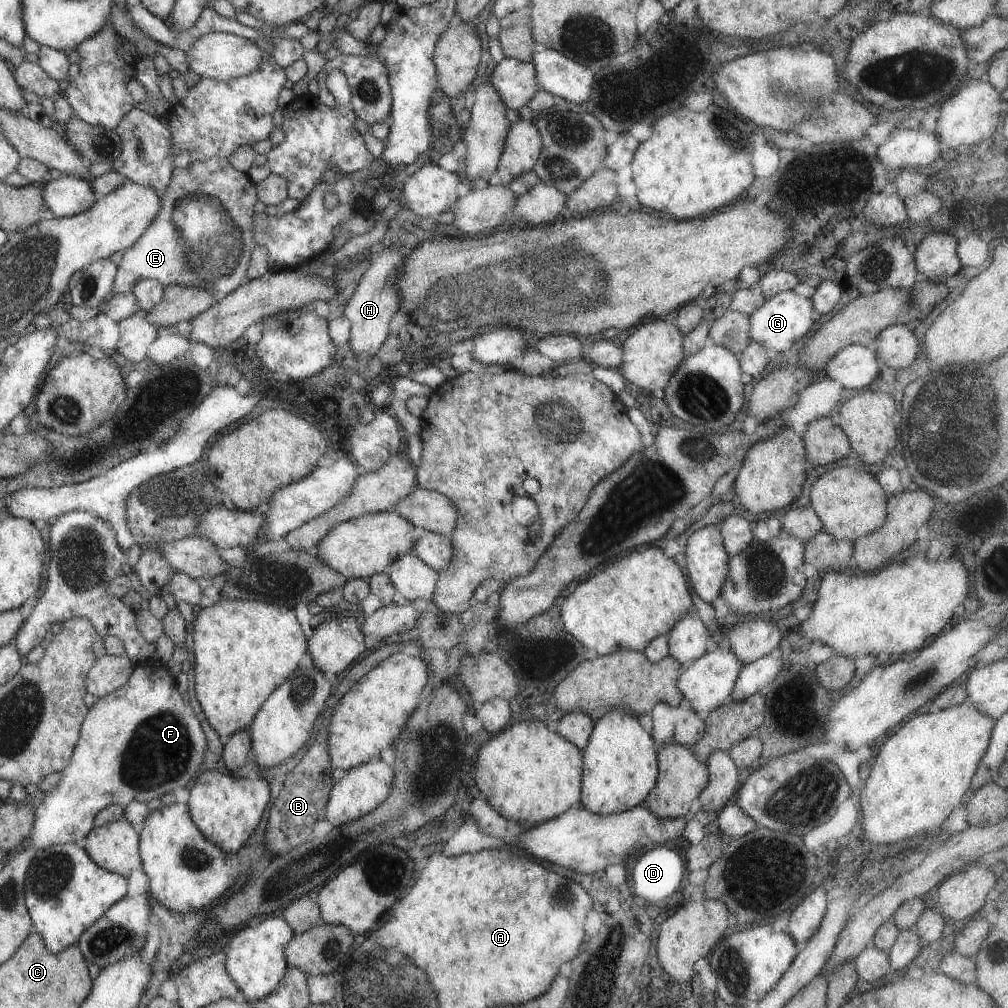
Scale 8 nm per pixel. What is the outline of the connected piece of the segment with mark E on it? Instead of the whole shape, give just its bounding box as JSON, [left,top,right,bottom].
[103,157,256,301]

